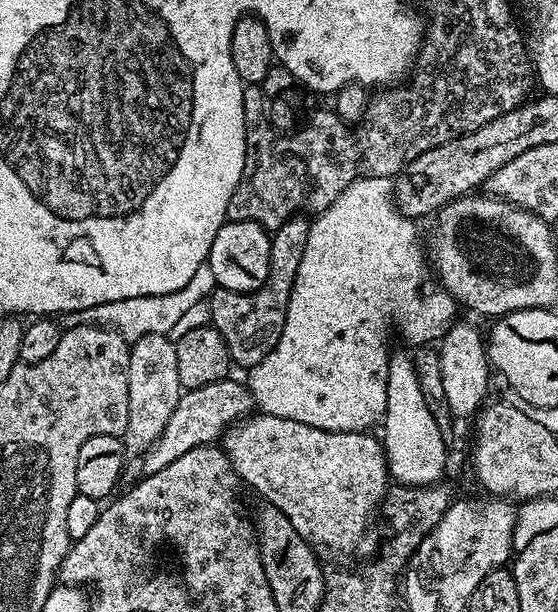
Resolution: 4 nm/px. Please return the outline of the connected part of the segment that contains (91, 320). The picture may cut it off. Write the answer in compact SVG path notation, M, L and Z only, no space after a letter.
M208 263L202 264L196 269L184 289L178 289L175 293L148 295L146 297L122 298L120 301L104 302L100 305L89 306L88 309L63 312L59 316L58 324L61 330L70 330L76 327L102 326L110 327L118 331L127 341L135 343L140 337L150 335L167 335L177 319L197 301L207 300L210 292L216 288L215 274Z

